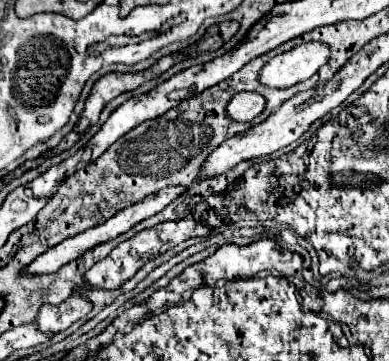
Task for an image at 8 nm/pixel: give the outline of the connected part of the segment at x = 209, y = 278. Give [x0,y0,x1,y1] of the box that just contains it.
[179,239,303,289]

